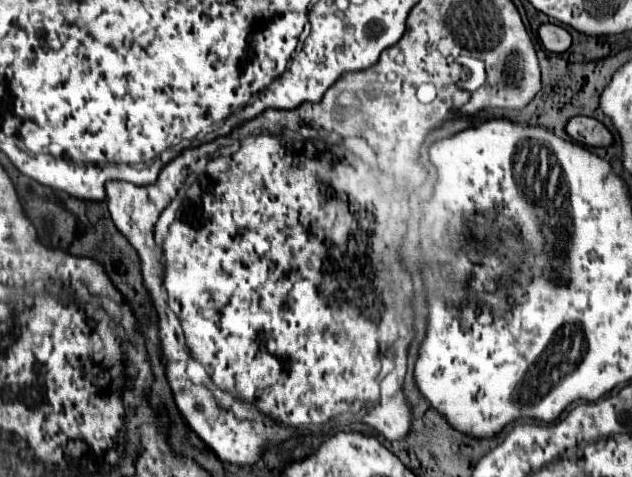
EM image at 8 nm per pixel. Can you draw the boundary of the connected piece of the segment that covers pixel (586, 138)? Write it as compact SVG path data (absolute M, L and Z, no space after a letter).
M573 117L565 129L571 139L587 147L609 147L615 143L613 133L593 117Z

